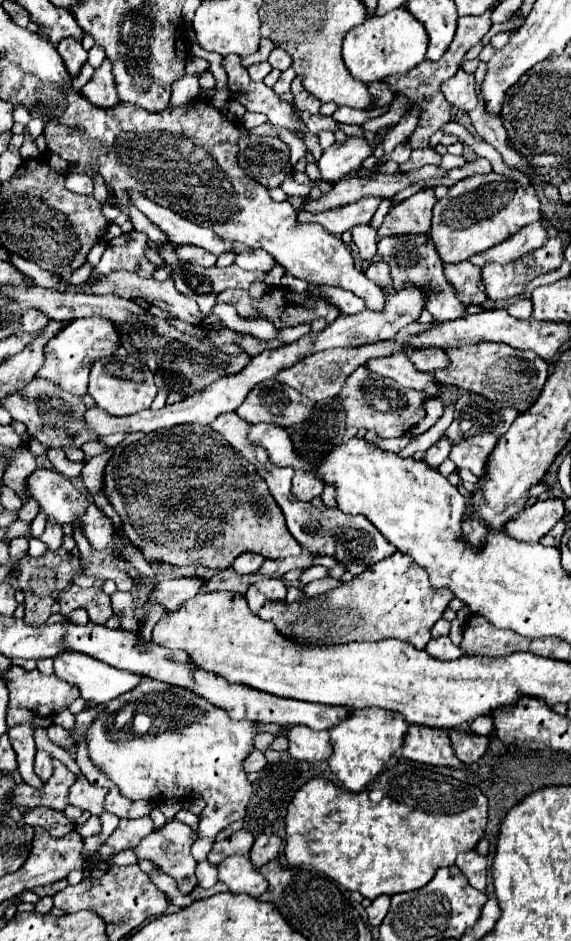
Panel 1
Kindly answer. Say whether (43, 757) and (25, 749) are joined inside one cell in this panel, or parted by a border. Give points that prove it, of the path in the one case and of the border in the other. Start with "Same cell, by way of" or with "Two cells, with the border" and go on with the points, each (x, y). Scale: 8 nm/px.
Two cells, with the border (37, 751), (35, 755), (33, 769), (34, 772), (38, 775), (38, 778), (40, 778), (40, 780), (42, 780), (42, 782), (44, 783)

